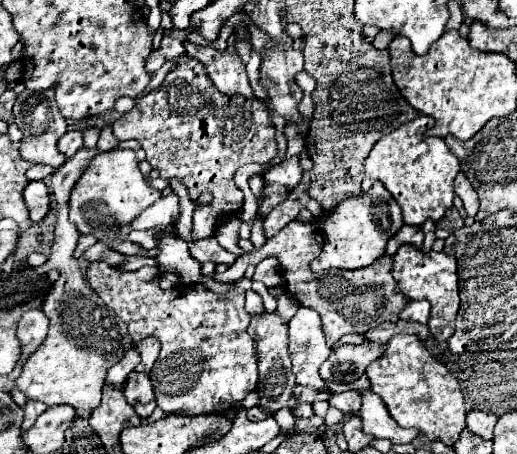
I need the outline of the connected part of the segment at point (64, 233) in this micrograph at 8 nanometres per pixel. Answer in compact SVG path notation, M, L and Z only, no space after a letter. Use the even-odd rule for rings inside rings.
M82 147L72 159L68 159L52 175L52 193L54 193L56 211L58 211L56 213L58 223L54 231L56 239L54 239L48 262L36 271L39 275L45 275L52 269L58 269L61 274L60 279L54 283L54 289L50 291L50 295L46 297L42 305L44 315L50 319L48 337L38 347L38 351L32 353L20 377L16 379L16 387L28 399L42 401L48 407L72 405L74 409L84 409L84 411L96 409L96 405L100 405L100 399L102 399L102 387L106 383L108 369L116 365L116 361L120 361L120 357L124 357L124 353L130 347L134 347L134 341L124 321L120 321L120 317L116 317L116 313L112 313L112 309L108 309L104 301L96 297L96 293L90 289L88 281L84 279L78 263L72 259L72 253L78 243L78 233L76 233L76 227L72 227L68 219L68 197L72 193L72 185L76 185L76 179L82 177L84 169L88 167L88 161L92 161L96 151L98 149ZM86 321L90 321L92 325L86 325L88 329L80 333L80 337L76 337L78 333L74 333L72 327L78 327Z

